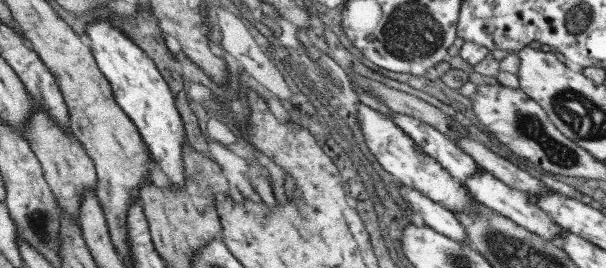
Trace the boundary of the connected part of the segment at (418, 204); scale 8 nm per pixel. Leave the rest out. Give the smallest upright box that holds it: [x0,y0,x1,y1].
[398,183,468,245]

